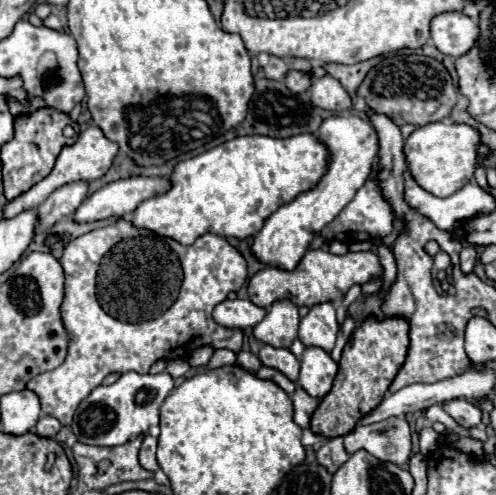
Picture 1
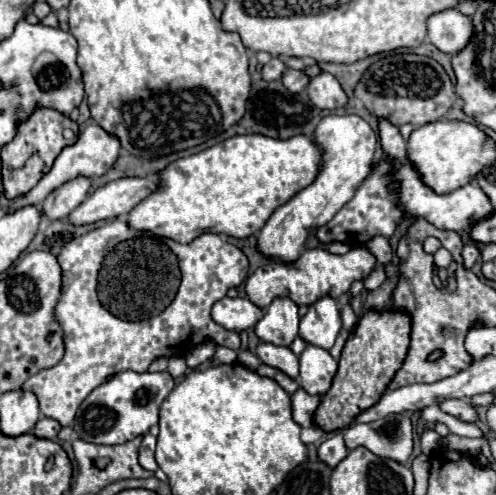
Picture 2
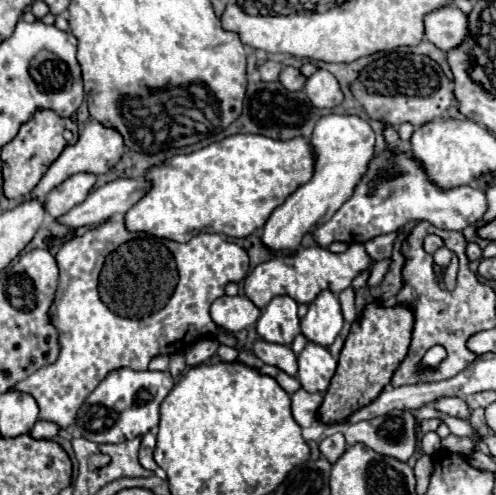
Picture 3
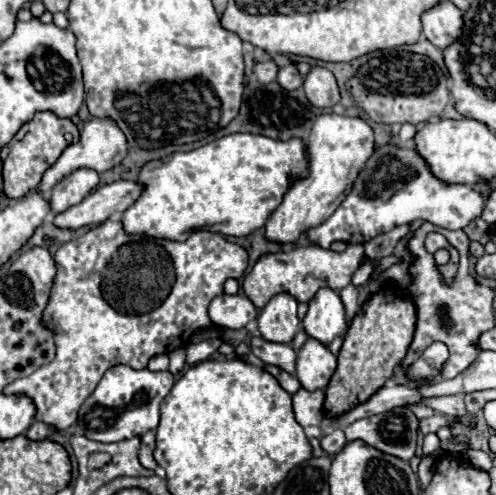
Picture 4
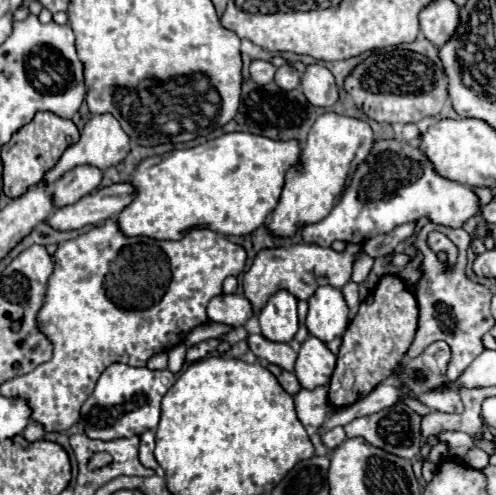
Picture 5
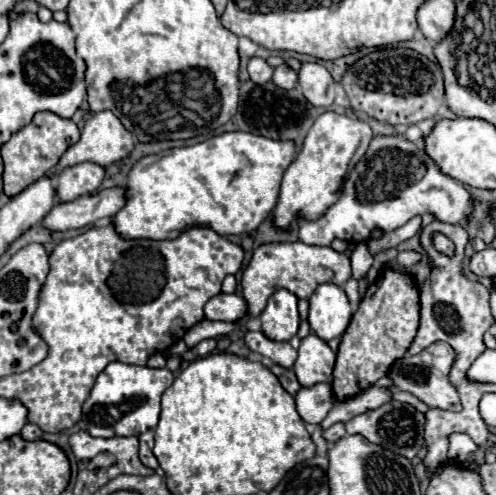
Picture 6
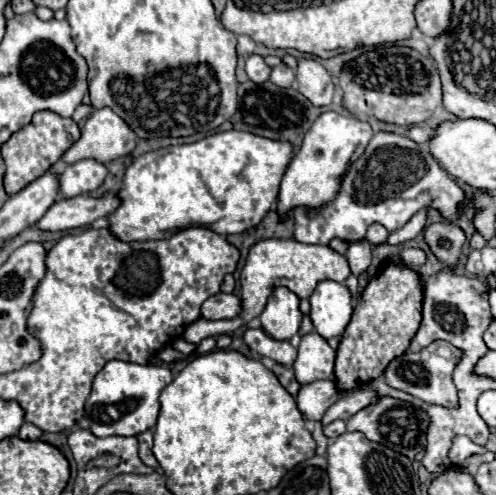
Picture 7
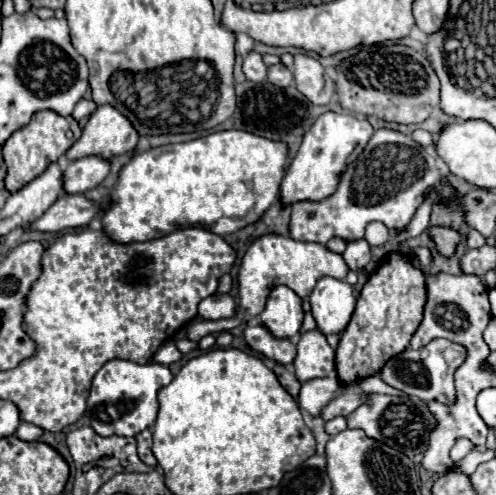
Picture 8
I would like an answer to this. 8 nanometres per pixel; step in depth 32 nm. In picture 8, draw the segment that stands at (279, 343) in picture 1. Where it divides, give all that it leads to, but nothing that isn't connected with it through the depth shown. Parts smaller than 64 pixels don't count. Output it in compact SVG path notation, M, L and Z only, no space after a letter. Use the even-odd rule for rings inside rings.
M276 286L268 296L264 312L260 314L262 324L274 338L292 338L298 334L302 318L302 300L288 286Z

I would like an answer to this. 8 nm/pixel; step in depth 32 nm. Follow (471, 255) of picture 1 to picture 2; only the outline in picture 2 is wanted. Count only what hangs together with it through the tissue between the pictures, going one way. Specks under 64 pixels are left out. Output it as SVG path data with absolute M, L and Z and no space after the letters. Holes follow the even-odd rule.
M468 244L468 246L464 246L464 250L462 250L462 258L464 258L464 268L470 270L470 268L474 266L474 262L480 258L478 246L476 246L476 244Z

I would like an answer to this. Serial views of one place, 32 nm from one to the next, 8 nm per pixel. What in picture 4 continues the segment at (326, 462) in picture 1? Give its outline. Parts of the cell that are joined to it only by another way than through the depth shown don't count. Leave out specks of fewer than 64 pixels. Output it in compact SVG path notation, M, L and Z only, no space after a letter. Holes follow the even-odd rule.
M334 430L332 434L324 436L324 438L320 440L320 444L322 444L322 450L324 450L330 458L334 458L334 456L344 448L344 444L346 444L344 432L342 432L342 430Z

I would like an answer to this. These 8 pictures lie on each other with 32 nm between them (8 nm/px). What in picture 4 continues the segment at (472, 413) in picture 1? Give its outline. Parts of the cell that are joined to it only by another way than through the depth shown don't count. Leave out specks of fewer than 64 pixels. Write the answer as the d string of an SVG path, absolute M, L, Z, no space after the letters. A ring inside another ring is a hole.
M462 396L432 398L432 400L424 400L424 404L428 404L430 408L434 408L436 412L446 414L446 416L466 416L466 404L464 404Z

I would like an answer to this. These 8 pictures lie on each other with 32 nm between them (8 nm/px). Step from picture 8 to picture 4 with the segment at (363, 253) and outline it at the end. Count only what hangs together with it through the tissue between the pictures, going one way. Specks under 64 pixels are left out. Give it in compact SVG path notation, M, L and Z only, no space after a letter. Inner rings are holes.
M368 260L368 262L364 262L364 264L356 270L356 274L354 274L354 278L352 278L352 284L354 284L356 288L362 286L362 284L366 284L368 278L370 278L370 274L372 274L372 262Z

